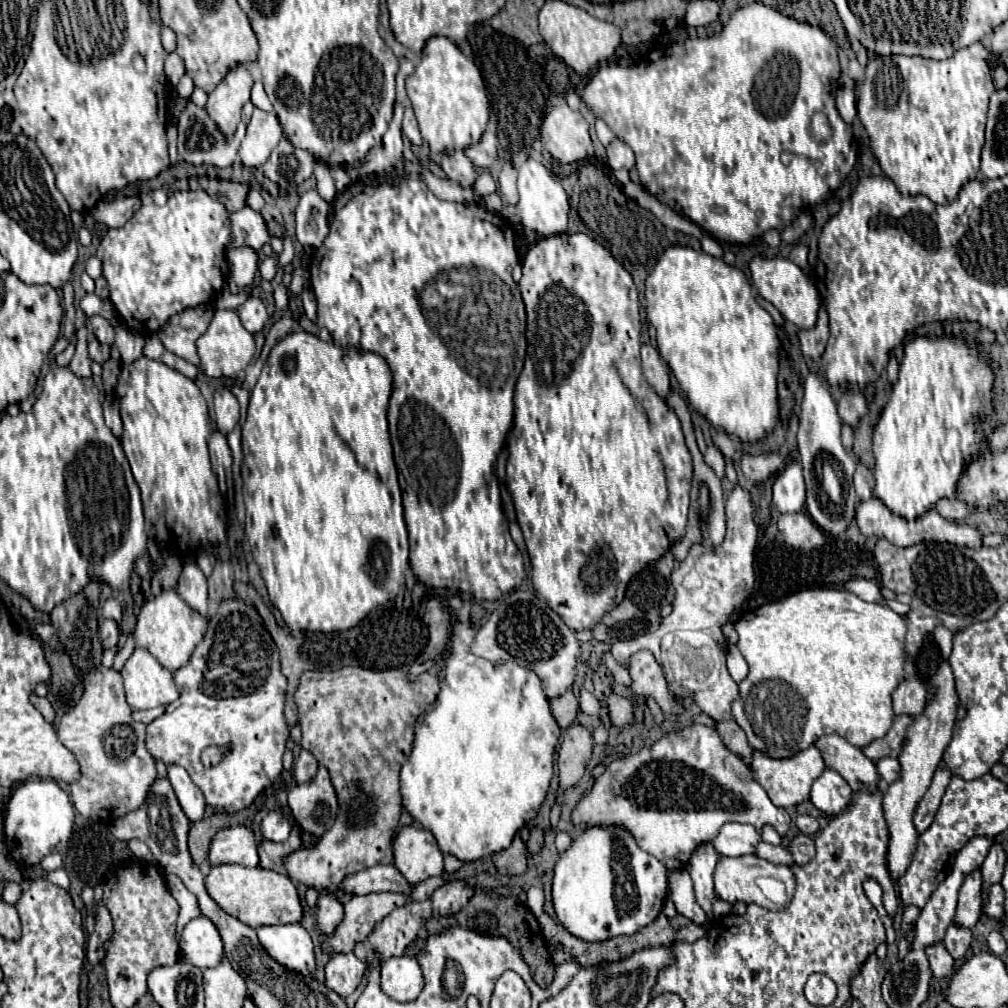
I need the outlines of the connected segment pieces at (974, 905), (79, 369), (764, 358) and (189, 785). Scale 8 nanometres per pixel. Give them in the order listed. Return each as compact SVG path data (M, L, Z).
M976 869L964 877L964 883L960 887L960 897L958 897L958 907L954 915L954 925L972 929L982 913L982 873Z
M80 327L76 331L76 339L78 339L76 341L76 353L68 365L72 369L72 373L78 377L92 377L92 371L90 371L92 361L90 361L88 347L86 347L86 335L88 335L86 327Z
M674 245L656 261L645 286L646 318L656 329L658 351L670 365L690 405L716 429L740 441L756 443L772 433L780 413L776 391L780 341L770 313L758 305L746 275L708 253Z
M168 765L168 779L174 787L178 803L182 807L182 811L186 813L186 817L190 821L200 821L204 817L204 807L206 807L204 795L194 785L194 781L186 773L186 769L180 765Z

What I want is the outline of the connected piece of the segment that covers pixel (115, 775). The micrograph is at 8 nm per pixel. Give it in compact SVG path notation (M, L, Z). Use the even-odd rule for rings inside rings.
M98 667L94 673L86 675L80 701L58 725L58 739L80 763L82 777L72 785L72 801L80 815L94 821L98 817L100 821L110 823L142 805L150 785L154 783L156 765L144 745L146 725L132 719L120 671Z

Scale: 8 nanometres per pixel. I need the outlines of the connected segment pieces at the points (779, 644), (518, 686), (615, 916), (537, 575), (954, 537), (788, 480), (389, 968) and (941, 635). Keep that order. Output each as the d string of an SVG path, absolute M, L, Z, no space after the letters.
M806 589L806 591L800 591L800 593L794 593L794 595L786 597L782 601L768 603L768 605L756 609L752 617L740 619L734 627L736 627L738 635L740 635L738 649L742 651L742 655L746 657L746 661L750 665L750 673L738 685L742 703L732 703L732 717L740 725L740 729L746 733L748 743L750 743L750 747L754 751L760 751L760 753L764 753L768 757L774 757L774 759L788 759L788 757L792 757L792 753L798 753L798 751L808 749L822 735L838 733L848 743L852 743L852 745L856 745L856 747L862 749L868 743L872 743L874 739L880 739L880 737L884 737L888 733L888 729L892 725L892 719L894 719L890 695L900 685L900 681L904 679L906 623L904 623L904 617L902 615L894 613L892 609L888 609L884 605L866 603L860 597L856 597L852 591L846 591L846 589Z
M456 623L438 699L422 723L416 723L412 753L400 771L404 809L434 835L444 855L454 855L464 863L506 849L516 831L536 817L552 781L552 757L560 739L560 727L550 711L550 701L542 691L538 675L512 661L492 665L472 655L470 641L474 633L476 629L472 623Z
M592 827L580 833L572 847L560 855L554 867L552 897L558 921L562 927L582 941L606 941L616 935L632 935L638 929L650 925L660 911L668 893L666 885L668 869L650 853L638 849L634 837L620 827Z
M562 233L558 237L542 237L526 255L522 263L522 281L518 283L524 305L526 305L526 315L528 315L528 329L526 329L526 339L528 339L528 353L524 361L524 369L518 377L516 391L514 391L514 427L508 437L510 445L510 457L506 463L506 483L508 491L514 501L516 509L516 519L518 525L524 533L524 543L530 555L530 565L532 565L532 585L560 617L562 621L574 629L574 631L592 631L604 617L604 613L612 611L618 601L622 599L630 579L640 573L646 565L658 561L676 541L680 541L686 533L686 519L688 519L688 499L690 499L690 481L692 481L692 457L684 445L684 435L680 429L680 421L676 413L666 405L662 397L654 393L654 389L646 383L640 367L640 301L638 301L638 291L636 285L630 277L630 273L614 261L608 249L604 249L600 243L590 239L584 233Z
M870 499L870 501L862 501L856 509L854 515L854 523L858 525L858 529L864 535L876 535L876 537L886 537L890 543L894 543L896 547L910 547L922 541L938 541L938 543L952 543L958 547L968 547L968 549L980 549L982 547L982 533L966 523L956 523L956 521L948 521L942 519L938 515L936 509L928 509L922 517L914 519L914 521L906 521L904 517L892 513L880 499Z
M790 463L772 485L772 503L780 513L798 513L804 509L806 485L800 463Z
M390 957L382 963L382 989L396 1001L414 1001L424 987L424 975L416 957Z
M939 625L933 632L933 637L938 645L942 657L948 659L952 652L953 634L943 625Z

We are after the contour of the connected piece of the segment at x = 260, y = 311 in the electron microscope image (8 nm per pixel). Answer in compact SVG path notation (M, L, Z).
M248 297L246 303L242 303L242 305L238 307L238 315L240 315L242 325L244 325L250 333L262 331L264 323L266 323L266 319L268 319L266 307L264 307L264 303L262 303L258 297Z

